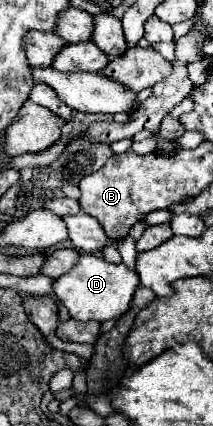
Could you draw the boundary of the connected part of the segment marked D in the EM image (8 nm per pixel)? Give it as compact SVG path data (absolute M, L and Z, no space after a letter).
M79 254L77 264L63 276L55 278L53 294L55 300L69 310L73 320L105 322L127 312L131 296L137 286L139 286L139 276L133 270L129 270L125 264L111 264L95 254Z

